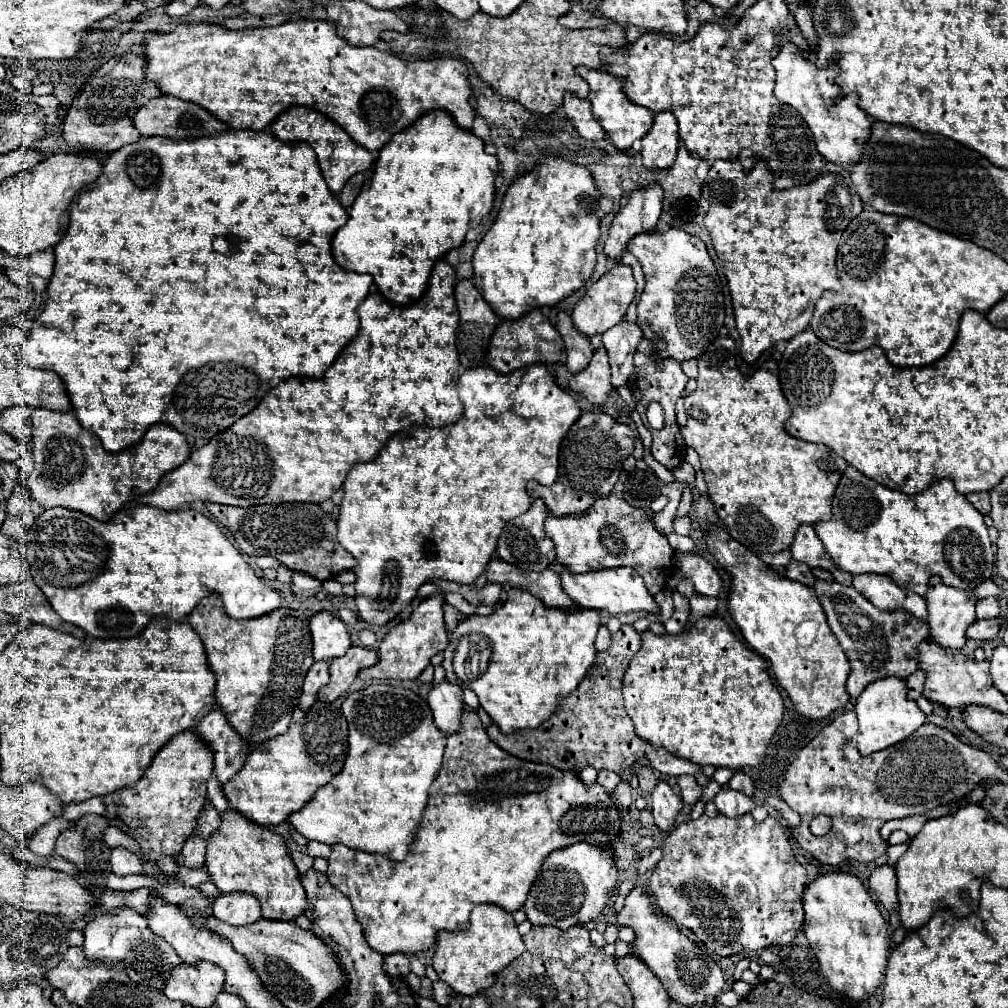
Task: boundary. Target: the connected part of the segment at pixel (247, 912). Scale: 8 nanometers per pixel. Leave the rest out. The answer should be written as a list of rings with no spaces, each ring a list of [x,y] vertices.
[[[220,894],[212,904],[212,912],[234,926],[250,924],[262,916],[258,900],[252,894]]]

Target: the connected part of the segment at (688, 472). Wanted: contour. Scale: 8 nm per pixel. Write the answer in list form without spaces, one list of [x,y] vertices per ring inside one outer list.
[[[682,462],[682,468],[680,468],[680,466],[678,466],[678,468],[674,468],[674,470],[672,470],[672,474],[674,474],[674,478],[676,478],[676,480],[692,482],[692,478],[694,478],[694,468],[692,468],[688,462]]]

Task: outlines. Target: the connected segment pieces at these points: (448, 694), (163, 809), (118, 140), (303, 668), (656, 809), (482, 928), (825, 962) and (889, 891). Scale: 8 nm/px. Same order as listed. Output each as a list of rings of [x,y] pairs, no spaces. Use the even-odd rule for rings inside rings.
[[[446,678],[440,684],[432,684],[428,692],[428,706],[434,714],[434,722],[442,732],[456,732],[458,718],[464,708],[462,688]]]
[[[196,730],[174,736],[152,760],[144,776],[132,786],[104,796],[108,822],[140,842],[146,860],[156,862],[164,854],[178,854],[192,834],[198,814],[208,800],[208,780],[214,768],[214,752]]]
[[[122,54],[110,58],[74,98],[62,130],[66,144],[94,150],[98,154],[110,154],[126,144],[136,142],[140,138],[140,132],[132,126],[134,112],[144,106],[146,100],[160,96],[160,90],[144,78],[144,68],[146,62],[140,54]]]
[[[208,594],[190,612],[188,624],[202,638],[208,666],[218,676],[216,704],[226,712],[238,734],[250,744],[286,734],[292,710],[302,692],[304,676],[314,664],[308,614],[282,608],[272,610],[262,618],[246,618],[238,622],[226,614],[220,596]]]
[[[660,780],[652,790],[652,814],[656,826],[660,830],[670,830],[674,826],[674,818],[682,808],[682,800],[672,792],[666,780]]]
[[[478,904],[470,914],[468,930],[446,932],[440,930],[436,934],[436,950],[432,958],[432,966],[440,980],[452,986],[458,994],[472,996],[492,984],[492,976],[508,966],[514,958],[524,952],[522,936],[518,934],[516,922],[510,912],[502,910],[494,904]]]
[[[830,872],[806,886],[802,902],[806,912],[804,934],[828,984],[852,1000],[864,1000],[874,994],[884,980],[892,940],[888,924],[864,884],[852,874]]]
[[[884,864],[874,868],[874,872],[868,878],[868,884],[872,890],[876,890],[878,900],[884,904],[888,910],[898,908],[898,898],[896,898],[896,872],[892,866]]]

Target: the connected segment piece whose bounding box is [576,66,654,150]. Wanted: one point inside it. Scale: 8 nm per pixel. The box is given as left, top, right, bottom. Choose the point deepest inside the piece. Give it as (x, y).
(624, 121)

